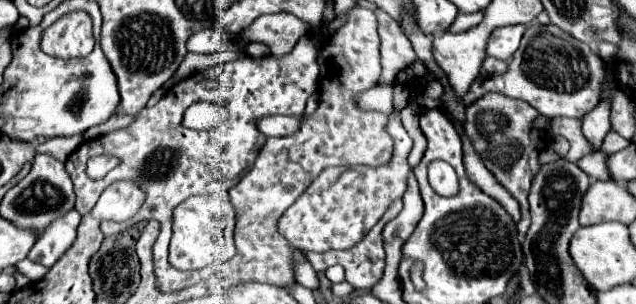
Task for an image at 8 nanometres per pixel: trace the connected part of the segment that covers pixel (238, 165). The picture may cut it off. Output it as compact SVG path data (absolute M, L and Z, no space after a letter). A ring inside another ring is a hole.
M304 35L289 55L267 55L259 59L245 55L243 59L211 67L173 85L155 107L143 109L129 127L81 143L81 147L65 161L65 169L77 191L75 209L81 217L89 215L105 185L131 179L143 189L145 205L137 215L123 223L101 221L99 227L103 235L117 235L117 229L127 229L141 219L157 219L169 231L173 225L171 211L183 203L183 199L193 195L227 195L229 187L233 187L239 177L243 177L243 171L247 171L247 161L248 167L252 167L259 147L263 147L265 135L257 131L255 121L263 115L301 115L305 111L307 99L317 91L315 82L319 78L319 67L316 57L316 43ZM197 101L219 103L227 111L227 121L213 131L193 131L183 127L181 121L185 109ZM103 153L117 157L119 165L101 181L91 181L85 173L85 165L91 157Z

